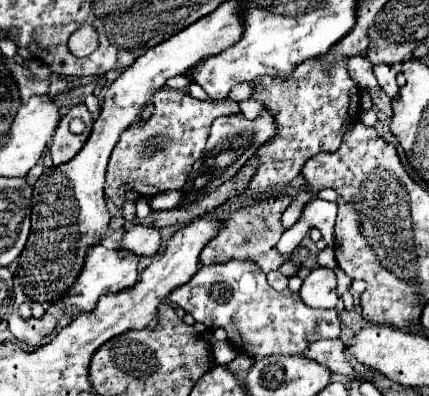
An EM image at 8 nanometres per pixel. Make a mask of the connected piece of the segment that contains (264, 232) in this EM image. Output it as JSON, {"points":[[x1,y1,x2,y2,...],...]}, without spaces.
{"points":[[266,197,262,201,252,201,240,207,236,213,230,215,228,225,222,227,220,233,202,249,200,263,212,265,212,263,226,263,230,259,240,259,240,261,254,261,264,273,276,271,284,263,284,259,276,251,276,243,284,233,280,217,288,205,290,205,288,197,280,197,280,199]]}

